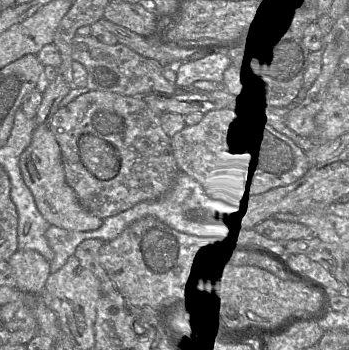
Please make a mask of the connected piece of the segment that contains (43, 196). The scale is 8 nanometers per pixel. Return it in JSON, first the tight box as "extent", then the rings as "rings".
{"extent":[19,125,103,231],"rings":[[[36,125],[31,143],[22,152],[19,168],[43,218],[51,225],[71,231],[97,230],[103,220],[85,210],[74,190],[67,184],[60,147],[48,125]]]}

